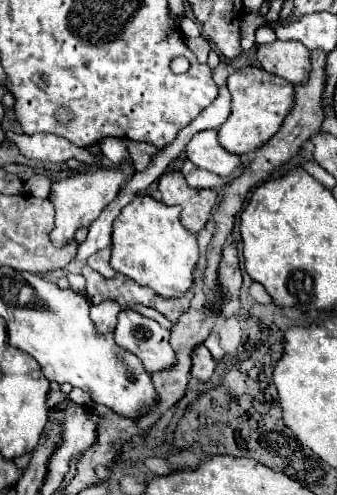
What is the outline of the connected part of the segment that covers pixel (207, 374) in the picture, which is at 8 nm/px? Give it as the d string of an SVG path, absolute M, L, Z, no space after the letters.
M199 344L193 350L193 368L191 368L191 376L199 382L207 382L213 376L215 370L215 360L211 356L211 352L205 348L205 344Z

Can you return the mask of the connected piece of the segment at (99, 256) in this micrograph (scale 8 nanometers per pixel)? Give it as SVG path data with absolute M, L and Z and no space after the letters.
M103 248L99 252L95 252L93 256L87 258L87 264L97 270L101 276L105 278L113 278L115 276L115 270L109 266L109 258L111 258L111 248Z

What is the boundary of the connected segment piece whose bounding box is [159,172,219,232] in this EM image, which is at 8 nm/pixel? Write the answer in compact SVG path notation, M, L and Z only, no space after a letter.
M165 172L159 178L161 200L169 206L181 206L181 224L191 232L201 232L209 218L211 210L219 202L217 190L195 190L191 188L181 172Z

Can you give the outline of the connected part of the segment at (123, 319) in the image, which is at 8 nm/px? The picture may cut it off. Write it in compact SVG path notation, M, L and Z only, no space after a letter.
M119 312L115 342L137 354L149 374L167 370L175 364L175 352L169 344L169 330L135 312Z

